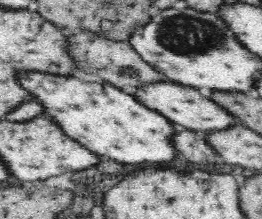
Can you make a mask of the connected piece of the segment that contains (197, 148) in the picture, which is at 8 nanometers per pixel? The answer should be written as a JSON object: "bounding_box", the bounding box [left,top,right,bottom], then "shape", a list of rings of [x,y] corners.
{"bounding_box":[174,126,224,164],"shape":[[[176,126],[174,142],[188,162],[194,162],[194,164],[220,164],[220,162],[224,162],[214,152],[210,142],[194,130],[182,130],[182,126]]]}

